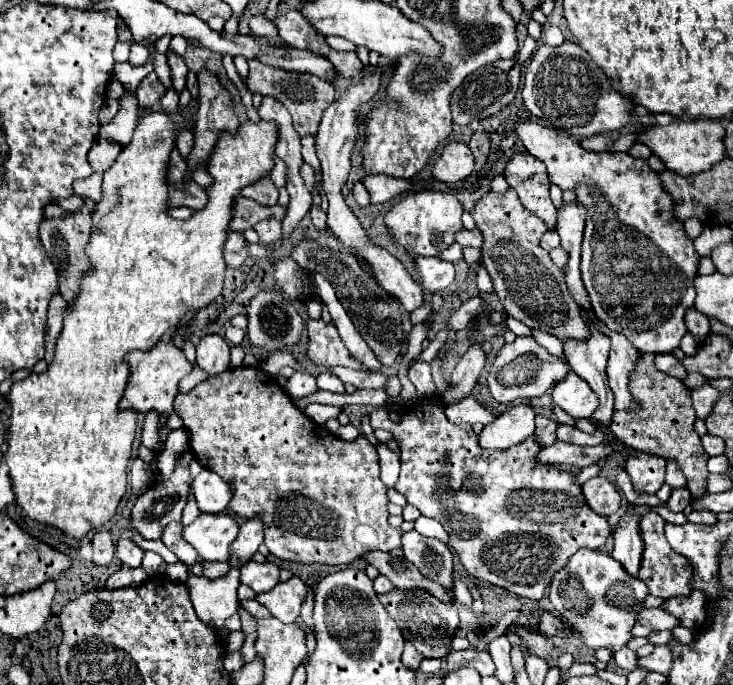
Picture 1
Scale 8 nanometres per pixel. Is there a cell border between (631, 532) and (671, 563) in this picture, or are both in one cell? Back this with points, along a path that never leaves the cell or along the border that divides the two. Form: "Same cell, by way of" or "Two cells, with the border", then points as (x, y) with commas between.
Two cells, with the border (637, 576), (641, 566), (641, 557), (644, 549), (644, 541), (641, 526), (642, 517)

